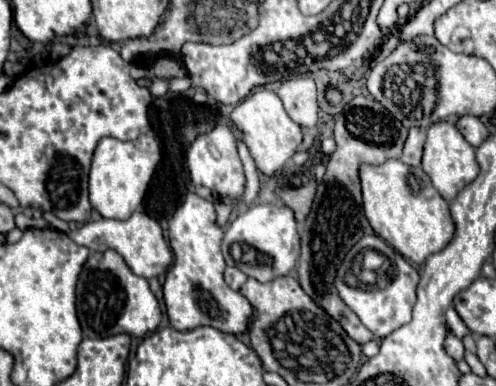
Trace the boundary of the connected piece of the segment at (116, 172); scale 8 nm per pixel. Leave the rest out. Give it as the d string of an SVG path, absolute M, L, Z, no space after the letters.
M140 136L132 142L102 138L94 150L90 168L90 204L102 218L126 220L144 200L150 178L160 162L160 146L154 136Z

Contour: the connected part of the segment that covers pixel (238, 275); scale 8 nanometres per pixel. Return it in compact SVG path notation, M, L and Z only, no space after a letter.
M226 268L224 272L224 278L226 278L226 284L232 288L232 290L240 290L246 282L248 276L244 276L244 272L240 272L238 268Z

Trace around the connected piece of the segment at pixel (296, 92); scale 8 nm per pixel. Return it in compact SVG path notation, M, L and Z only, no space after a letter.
M290 76L278 88L278 96L288 112L288 116L306 128L318 122L318 100L316 84L310 76Z

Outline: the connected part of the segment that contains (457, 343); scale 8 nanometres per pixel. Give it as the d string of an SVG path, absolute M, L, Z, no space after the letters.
M448 334L446 336L446 342L444 342L444 350L458 362L458 360L464 360L464 346L462 346L462 340Z

